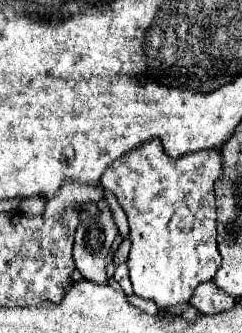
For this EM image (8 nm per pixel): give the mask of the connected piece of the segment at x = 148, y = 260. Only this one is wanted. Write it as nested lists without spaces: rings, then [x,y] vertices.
[[[152,139],[138,149],[128,151],[118,161],[114,161],[110,171],[104,171],[100,185],[112,191],[128,215],[132,249],[128,255],[130,279],[134,293],[142,299],[150,299],[158,309],[168,311],[174,305],[186,305],[194,289],[210,281],[220,267],[220,253],[216,247],[216,203],[214,203],[214,183],[222,173],[222,151],[198,151],[172,159],[164,153],[158,139]]]

